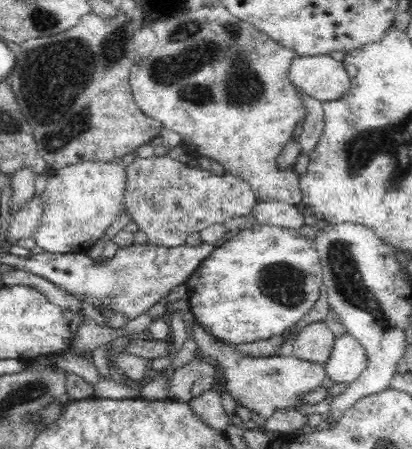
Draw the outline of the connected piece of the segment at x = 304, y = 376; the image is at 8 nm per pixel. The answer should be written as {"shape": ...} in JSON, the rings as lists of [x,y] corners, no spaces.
{"shape":[[[194,317],[191,325],[186,327],[186,332],[192,337],[196,346],[200,347],[202,354],[208,354],[216,360],[216,366],[220,369],[219,377],[226,377],[227,393],[238,403],[248,407],[252,413],[261,415],[264,419],[268,419],[274,413],[274,409],[300,407],[296,399],[308,391],[314,391],[324,379],[323,364],[298,359],[289,351],[281,355],[264,357],[244,355],[237,351],[233,344],[226,345],[216,340]]]}

